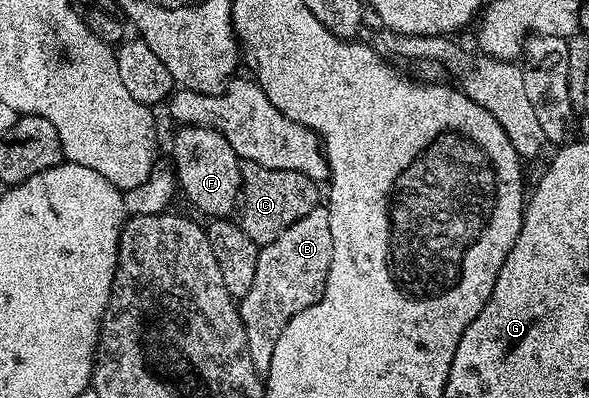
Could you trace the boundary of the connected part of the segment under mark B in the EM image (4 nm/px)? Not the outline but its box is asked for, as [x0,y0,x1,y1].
[239,206,332,372]

